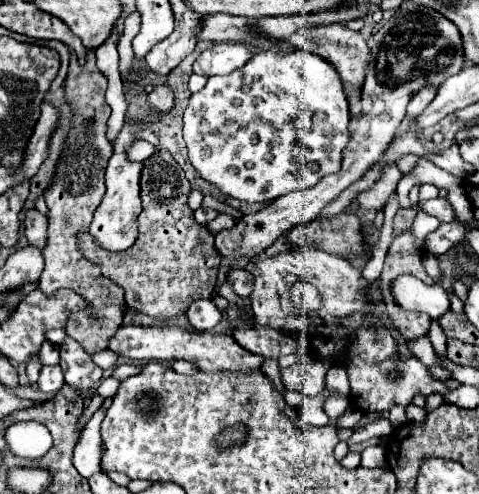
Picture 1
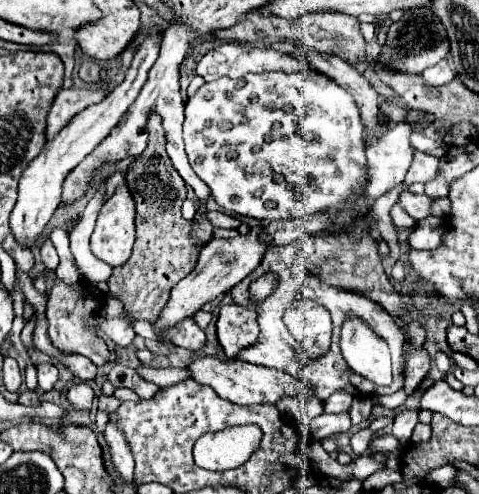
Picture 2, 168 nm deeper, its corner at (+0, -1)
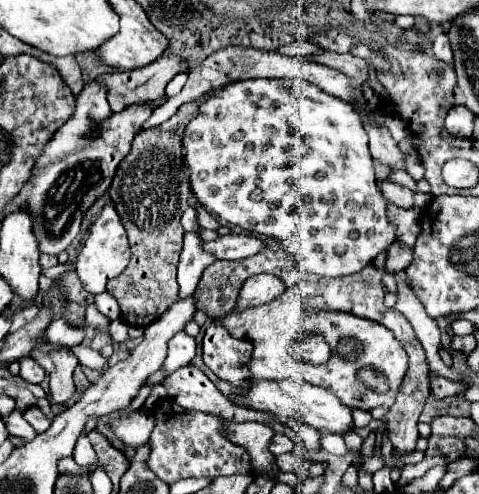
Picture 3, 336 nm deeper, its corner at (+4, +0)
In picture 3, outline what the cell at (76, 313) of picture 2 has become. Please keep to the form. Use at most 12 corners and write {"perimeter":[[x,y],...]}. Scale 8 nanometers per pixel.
{"perimeter":[[32,351],[50,375],[50,405],[66,405],[76,395],[70,383],[78,359],[72,351]]}

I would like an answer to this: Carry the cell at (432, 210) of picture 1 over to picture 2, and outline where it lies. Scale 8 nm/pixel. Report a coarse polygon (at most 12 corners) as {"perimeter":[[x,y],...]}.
{"perimeter":[[404,190],[402,206],[416,222],[430,216],[432,198]]}

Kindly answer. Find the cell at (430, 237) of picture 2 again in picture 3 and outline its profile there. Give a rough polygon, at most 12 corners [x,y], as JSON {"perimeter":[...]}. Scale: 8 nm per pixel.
{"perimeter":[[396,241],[388,249],[386,273],[396,275],[410,265],[412,251]]}

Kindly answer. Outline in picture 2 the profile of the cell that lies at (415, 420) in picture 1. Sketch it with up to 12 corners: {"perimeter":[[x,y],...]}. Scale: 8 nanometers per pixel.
{"perimeter":[[418,422],[412,442],[426,442],[432,434],[430,426]]}

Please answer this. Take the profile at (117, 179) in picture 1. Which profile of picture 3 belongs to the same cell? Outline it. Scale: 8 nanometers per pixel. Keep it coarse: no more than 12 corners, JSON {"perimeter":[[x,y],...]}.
{"perimeter":[[106,205],[76,259],[90,295],[130,259],[126,229]]}

